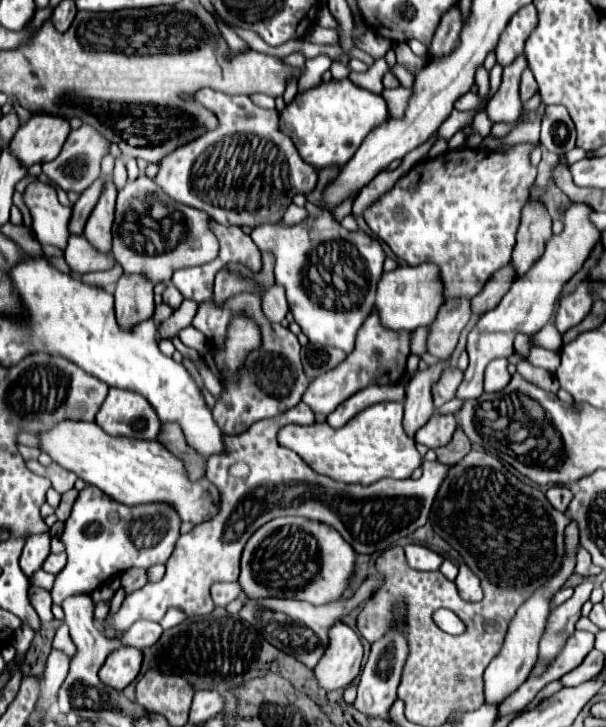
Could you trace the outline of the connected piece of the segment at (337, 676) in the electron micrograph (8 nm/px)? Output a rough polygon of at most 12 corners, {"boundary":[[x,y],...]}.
{"boundary":[[337,621],[315,667],[327,691],[347,687],[361,671],[363,643]]}

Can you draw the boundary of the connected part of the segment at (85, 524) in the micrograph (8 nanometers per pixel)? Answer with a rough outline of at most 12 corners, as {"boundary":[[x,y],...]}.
{"boundary":[[87,485],[65,521],[53,603],[167,563],[181,517]]}

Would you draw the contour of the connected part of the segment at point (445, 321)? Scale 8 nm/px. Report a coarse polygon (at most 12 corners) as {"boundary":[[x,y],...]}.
{"boundary":[[449,299],[431,323],[427,349],[449,357],[471,319],[471,299]]}

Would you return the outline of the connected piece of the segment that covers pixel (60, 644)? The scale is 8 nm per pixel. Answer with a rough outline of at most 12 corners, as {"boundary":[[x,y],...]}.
{"boundary":[[63,623],[53,639],[53,647],[73,657],[76,647]]}

